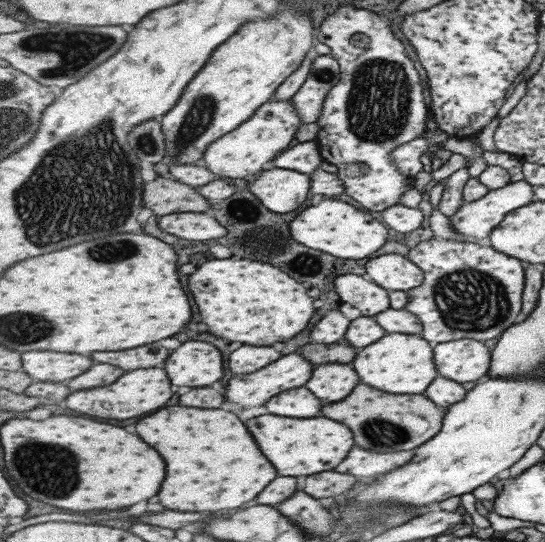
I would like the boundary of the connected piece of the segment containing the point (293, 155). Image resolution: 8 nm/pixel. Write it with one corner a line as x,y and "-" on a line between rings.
314,138
285,151
274,160
273,164
276,167
287,168
288,170
300,171
311,175
312,172
316,172
322,166
322,162
324,161
321,145

